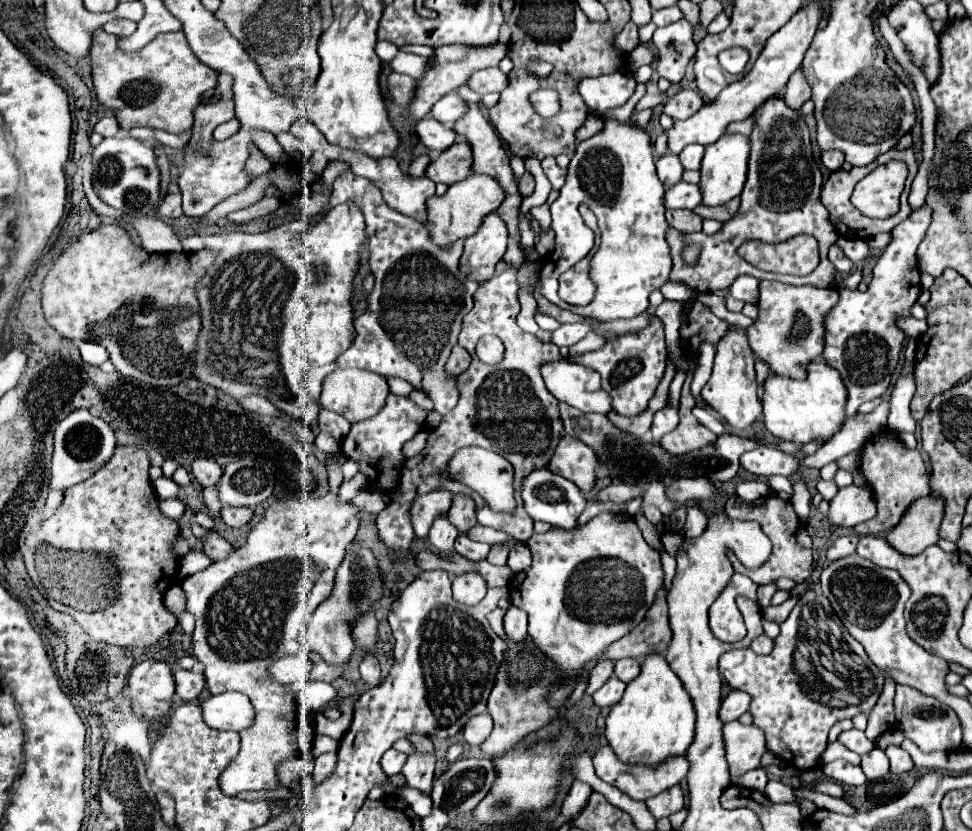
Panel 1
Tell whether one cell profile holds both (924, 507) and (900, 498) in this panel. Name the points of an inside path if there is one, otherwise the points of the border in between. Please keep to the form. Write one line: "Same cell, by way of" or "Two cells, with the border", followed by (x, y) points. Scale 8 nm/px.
Two cells, with the border (887, 531), (899, 524), (905, 512), (907, 512), (909, 506), (915, 500), (931, 495)

